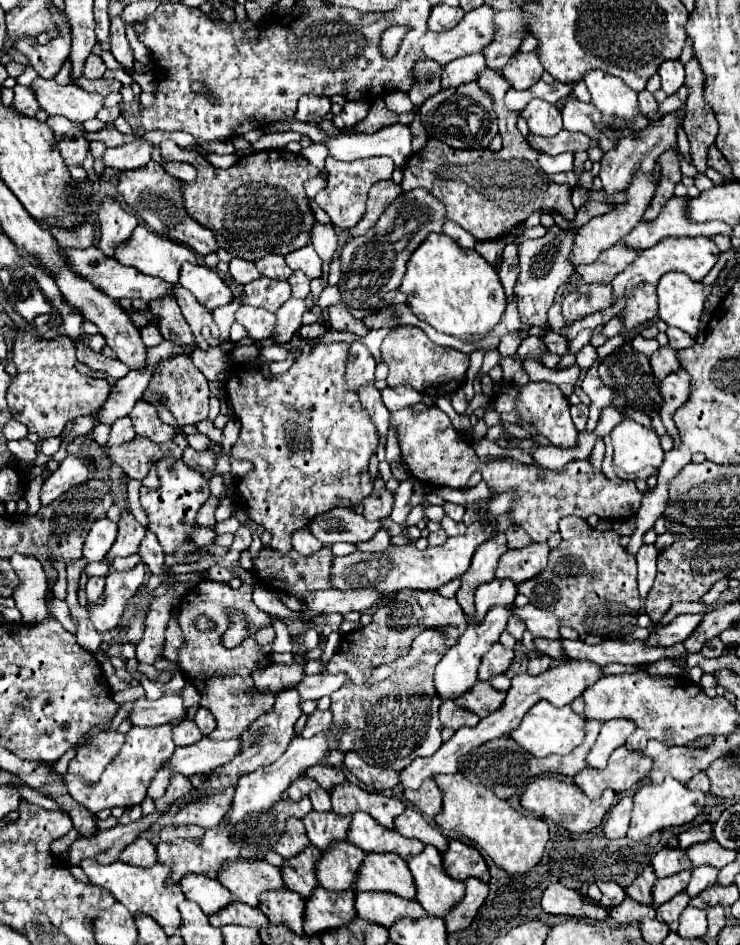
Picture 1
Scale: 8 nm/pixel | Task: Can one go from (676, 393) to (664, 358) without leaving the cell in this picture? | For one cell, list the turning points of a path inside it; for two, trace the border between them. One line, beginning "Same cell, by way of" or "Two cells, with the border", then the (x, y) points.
Two cells, with the border (659, 382), (662, 381), (662, 379), (665, 379), (668, 375), (670, 375), (670, 373), (673, 373), (675, 372), (675, 370), (681, 368)

